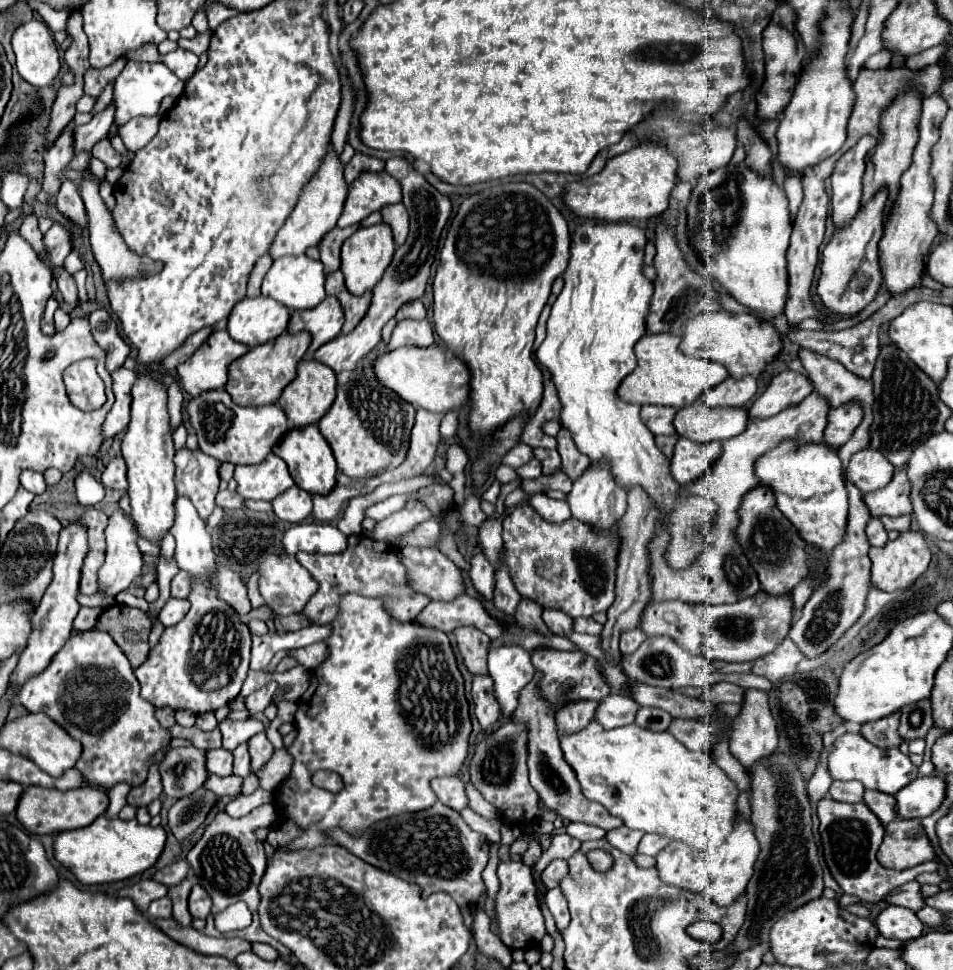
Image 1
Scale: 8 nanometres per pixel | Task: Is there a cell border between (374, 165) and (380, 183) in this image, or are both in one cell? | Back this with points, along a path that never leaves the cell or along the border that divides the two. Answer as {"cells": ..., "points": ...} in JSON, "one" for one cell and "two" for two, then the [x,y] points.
{"cells":"two","points":[[349,187],[363,173],[377,174],[385,171]]}

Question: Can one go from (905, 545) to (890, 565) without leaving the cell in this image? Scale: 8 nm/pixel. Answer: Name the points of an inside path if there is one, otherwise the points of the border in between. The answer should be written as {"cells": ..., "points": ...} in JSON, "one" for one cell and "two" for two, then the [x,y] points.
{"cells":"one","points":[[901,558]]}

